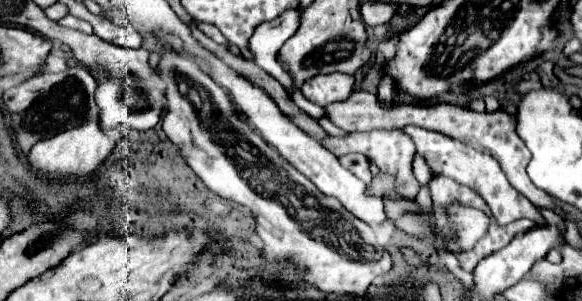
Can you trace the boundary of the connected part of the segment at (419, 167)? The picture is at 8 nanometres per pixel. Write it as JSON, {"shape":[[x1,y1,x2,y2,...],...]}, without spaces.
{"shape":[[415,156,415,160,413,160,413,172,415,172,415,178,419,180,421,186,425,186,433,178,431,168,425,164,425,160,421,156]]}

